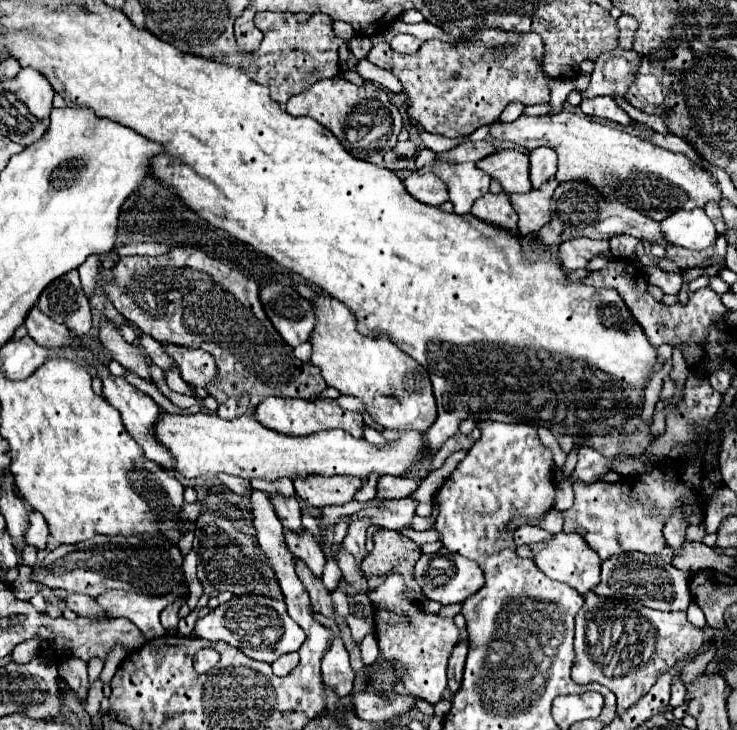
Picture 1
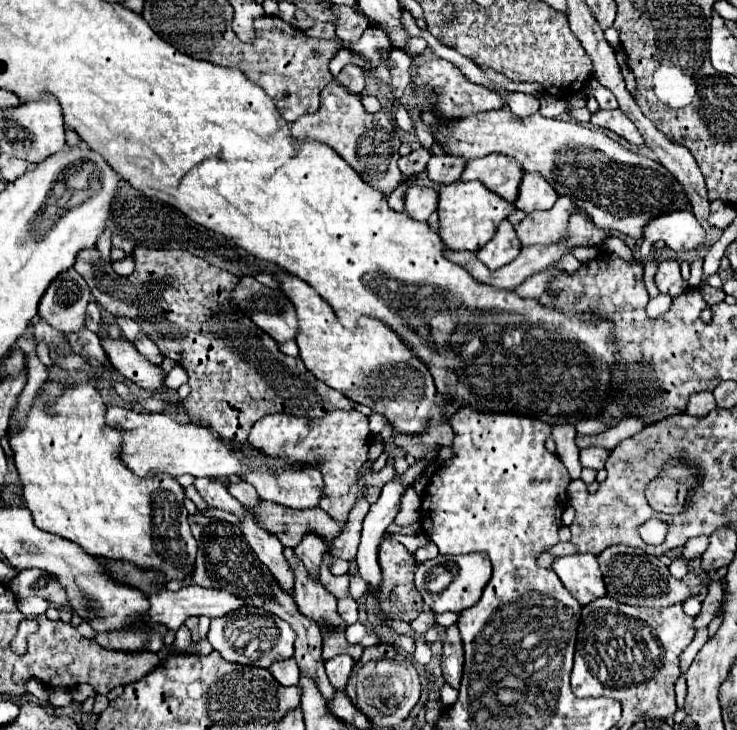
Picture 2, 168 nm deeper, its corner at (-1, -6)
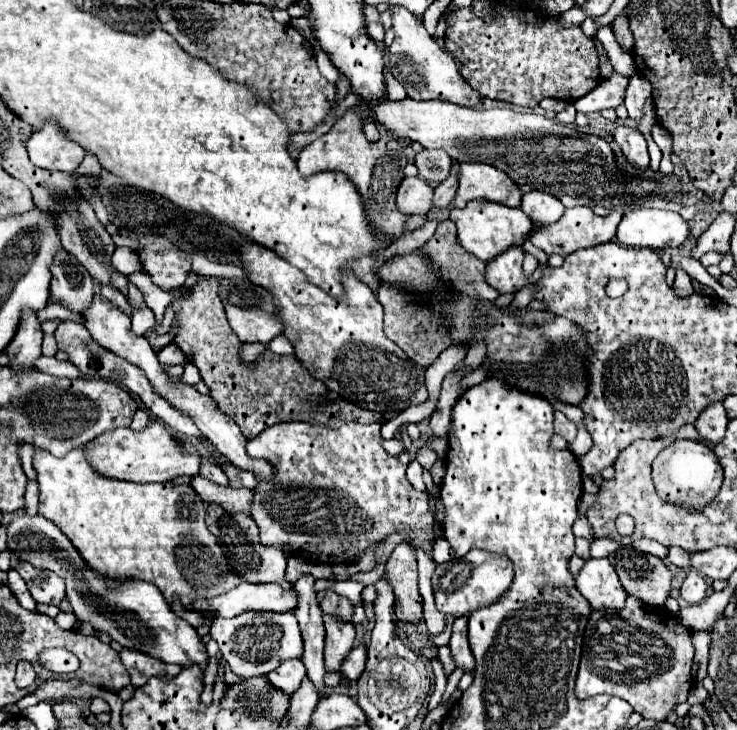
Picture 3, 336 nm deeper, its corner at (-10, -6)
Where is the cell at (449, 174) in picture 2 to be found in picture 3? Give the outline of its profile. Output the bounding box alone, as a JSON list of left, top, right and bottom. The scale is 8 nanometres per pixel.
[431,162,459,212]

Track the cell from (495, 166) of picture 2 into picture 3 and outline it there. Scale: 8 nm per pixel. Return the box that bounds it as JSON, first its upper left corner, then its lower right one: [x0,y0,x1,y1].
[453,162,521,208]

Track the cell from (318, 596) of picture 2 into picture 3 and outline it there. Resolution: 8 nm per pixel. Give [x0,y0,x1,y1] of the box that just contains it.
[325,616,355,672]

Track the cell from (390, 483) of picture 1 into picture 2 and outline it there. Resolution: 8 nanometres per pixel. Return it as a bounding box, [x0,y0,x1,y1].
[248,410,396,522]

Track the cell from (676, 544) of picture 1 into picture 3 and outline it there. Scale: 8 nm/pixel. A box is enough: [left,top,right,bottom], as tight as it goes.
[681,570,707,604]

